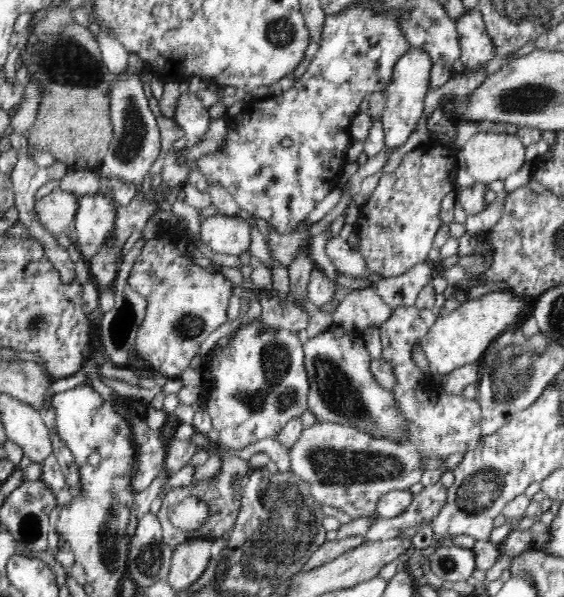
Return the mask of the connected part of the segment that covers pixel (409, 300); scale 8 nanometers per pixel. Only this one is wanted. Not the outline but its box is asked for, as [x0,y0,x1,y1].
[374,259,433,309]

